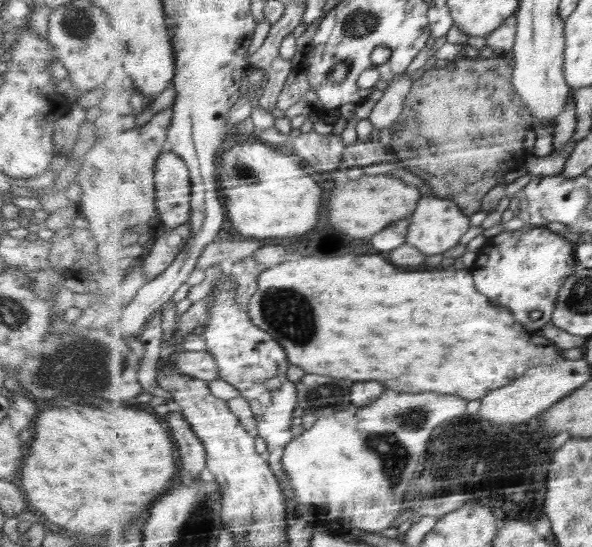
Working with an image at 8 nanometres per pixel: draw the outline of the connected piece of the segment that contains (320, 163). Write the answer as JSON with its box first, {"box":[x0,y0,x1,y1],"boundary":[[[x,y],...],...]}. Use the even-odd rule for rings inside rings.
{"box":[292,129,347,174],"boundary":[[[316,129],[292,139],[294,151],[307,161],[309,174],[339,171],[346,158],[347,144],[340,135],[321,134]]]}

